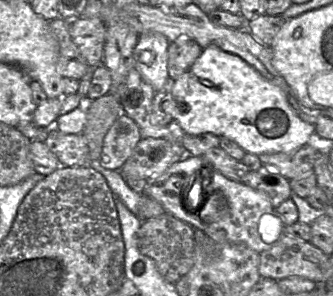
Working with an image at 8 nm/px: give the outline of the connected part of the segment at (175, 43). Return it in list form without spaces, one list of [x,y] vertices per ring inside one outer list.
[[[179,36],[169,43],[167,69],[171,79],[186,72],[201,55],[203,48],[187,36]]]

